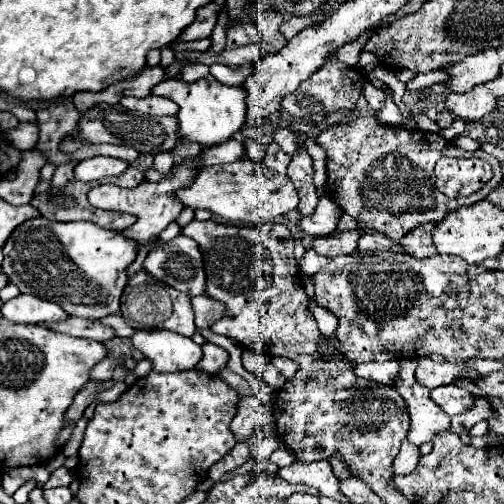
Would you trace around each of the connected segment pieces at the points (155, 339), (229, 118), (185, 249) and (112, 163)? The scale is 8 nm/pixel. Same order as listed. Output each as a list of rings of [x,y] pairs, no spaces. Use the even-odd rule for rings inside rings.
[[[136,331],[132,345],[152,363],[156,373],[176,373],[194,369],[202,359],[202,347],[192,339],[172,331]]]
[[[208,75],[194,83],[186,83],[182,79],[164,81],[164,83],[156,85],[151,94],[168,97],[180,105],[180,111],[178,111],[178,121],[180,121],[178,133],[182,135],[180,143],[196,141],[204,147],[220,145],[220,143],[228,141],[236,131],[240,131],[240,127],[244,125],[246,95],[248,95],[248,89],[244,85],[240,85],[240,87],[224,85],[224,83],[216,81],[212,75]]]
[[[174,237],[166,245],[152,249],[142,263],[144,271],[154,279],[178,289],[186,295],[202,295],[206,273],[200,249],[194,239]]]
[[[92,157],[92,159],[84,159],[76,165],[74,175],[78,181],[98,181],[102,177],[114,177],[114,175],[122,175],[128,169],[130,163],[124,163],[116,157]]]

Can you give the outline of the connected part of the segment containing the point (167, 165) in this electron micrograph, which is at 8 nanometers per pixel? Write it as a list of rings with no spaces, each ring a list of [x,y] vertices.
[[[166,151],[166,153],[158,153],[156,157],[154,157],[154,169],[158,171],[158,169],[162,169],[162,171],[170,171],[174,167],[174,163],[172,163],[172,155],[170,155],[170,151]]]

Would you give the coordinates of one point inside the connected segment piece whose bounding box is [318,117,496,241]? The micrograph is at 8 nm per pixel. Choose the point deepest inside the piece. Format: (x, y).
(382, 176)

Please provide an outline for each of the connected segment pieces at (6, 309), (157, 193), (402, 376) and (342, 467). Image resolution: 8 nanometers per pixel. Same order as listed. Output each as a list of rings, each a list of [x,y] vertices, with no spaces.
[[[18,295],[4,303],[2,315],[14,323],[56,323],[68,317],[58,303],[38,299],[34,295]]]
[[[180,165],[172,171],[170,179],[164,179],[164,181],[158,181],[158,183],[144,181],[134,189],[122,189],[122,187],[116,187],[116,185],[96,185],[88,193],[88,199],[98,209],[112,209],[112,211],[124,211],[124,213],[136,215],[138,221],[122,233],[126,237],[138,241],[140,245],[146,245],[152,237],[160,235],[168,227],[170,221],[174,221],[178,217],[180,199],[176,199],[176,195],[172,195],[172,191],[178,191],[180,187],[188,187],[188,183],[192,181],[192,175],[196,175],[196,171],[200,171],[200,165]]]
[[[402,359],[400,371],[392,383],[396,391],[406,401],[408,413],[410,413],[410,429],[408,429],[408,441],[414,445],[422,445],[432,441],[438,433],[450,429],[450,417],[436,407],[430,399],[430,389],[420,385],[414,377],[418,361],[416,359]]]
[[[334,455],[334,457],[330,457],[330,465],[332,465],[332,469],[334,469],[334,475],[336,475],[338,479],[346,479],[346,477],[350,475],[350,469],[346,467],[346,463],[342,461],[342,457],[340,457],[340,455]]]

